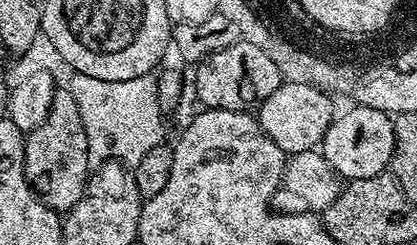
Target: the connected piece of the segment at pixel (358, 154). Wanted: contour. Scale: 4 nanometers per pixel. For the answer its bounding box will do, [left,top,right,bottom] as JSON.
[322,105,394,180]

